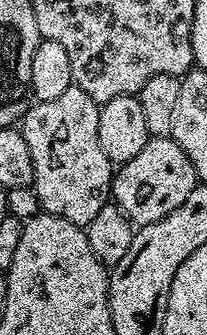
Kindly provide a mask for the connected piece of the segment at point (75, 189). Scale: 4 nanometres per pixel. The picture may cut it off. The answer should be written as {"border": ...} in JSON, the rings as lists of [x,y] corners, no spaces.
{"border":[[[69,86],[67,92],[62,92],[56,100],[46,102],[34,101],[26,109],[19,122],[21,135],[27,140],[27,148],[31,152],[33,165],[32,189],[37,194],[40,209],[47,214],[54,214],[63,220],[71,220],[71,224],[86,227],[95,220],[99,208],[103,208],[110,201],[114,163],[99,148],[99,112],[98,102],[91,100],[87,92],[78,86]]]}

